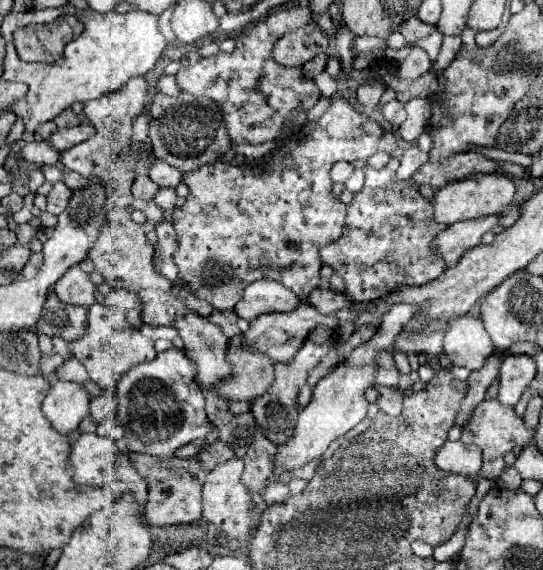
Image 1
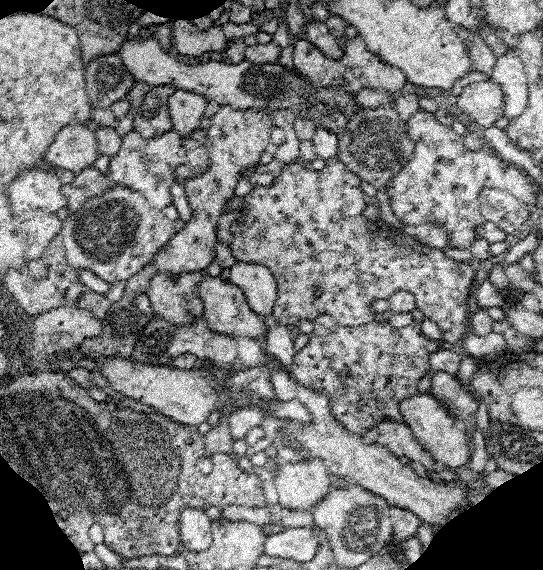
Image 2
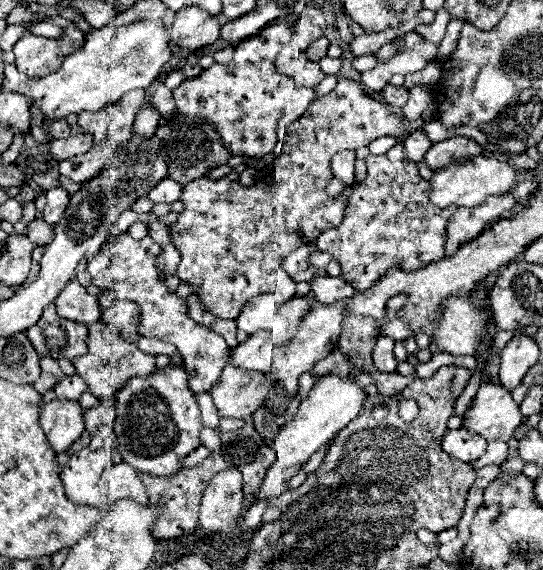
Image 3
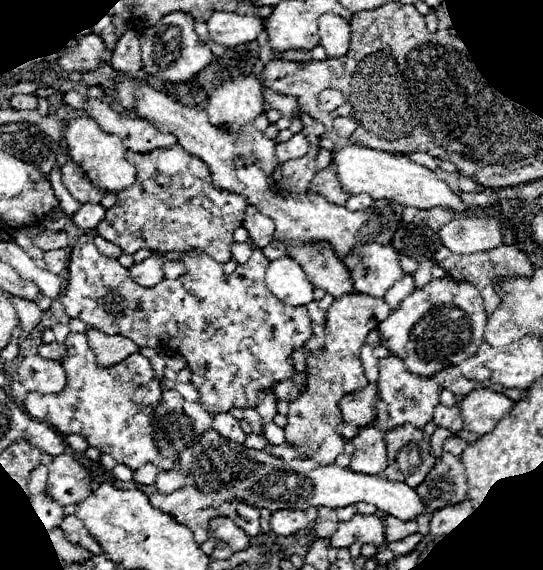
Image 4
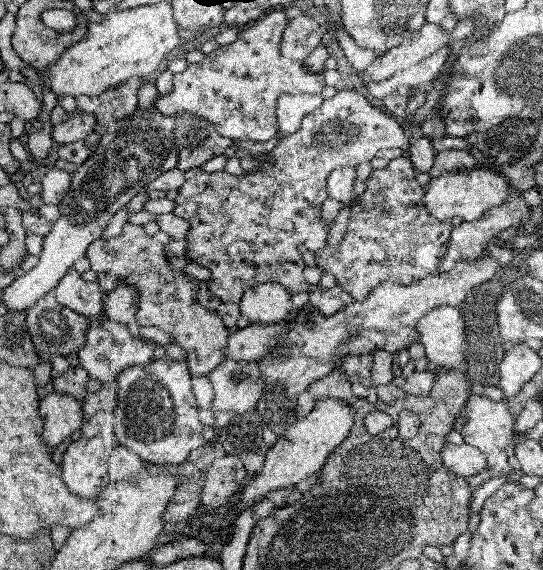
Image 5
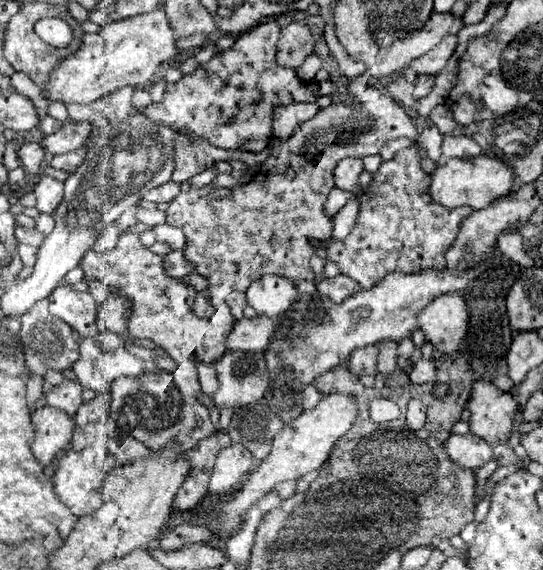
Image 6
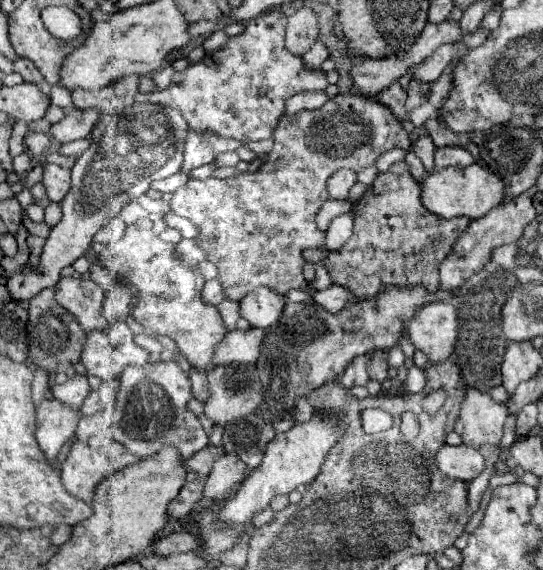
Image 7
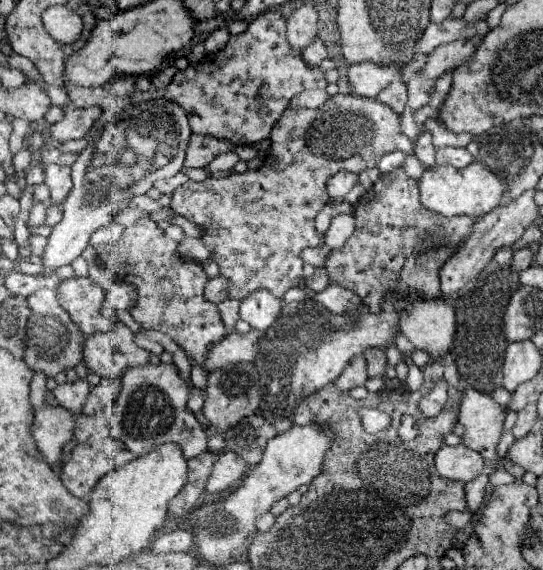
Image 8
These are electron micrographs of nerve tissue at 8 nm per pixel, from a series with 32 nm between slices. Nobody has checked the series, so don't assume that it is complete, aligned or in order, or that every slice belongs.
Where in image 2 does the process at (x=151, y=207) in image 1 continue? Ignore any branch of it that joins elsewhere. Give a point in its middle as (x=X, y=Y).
(x=287, y=152)

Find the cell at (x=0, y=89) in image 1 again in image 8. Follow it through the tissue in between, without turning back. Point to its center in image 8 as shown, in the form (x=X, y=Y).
(x=30, y=103)

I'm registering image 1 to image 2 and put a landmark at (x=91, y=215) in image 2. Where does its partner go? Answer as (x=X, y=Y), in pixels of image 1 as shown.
(x=132, y=419)

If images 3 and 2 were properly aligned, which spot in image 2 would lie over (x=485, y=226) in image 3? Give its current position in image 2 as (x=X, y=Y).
(x=403, y=458)

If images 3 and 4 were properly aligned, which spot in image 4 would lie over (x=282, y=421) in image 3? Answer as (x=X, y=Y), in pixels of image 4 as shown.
(x=398, y=206)

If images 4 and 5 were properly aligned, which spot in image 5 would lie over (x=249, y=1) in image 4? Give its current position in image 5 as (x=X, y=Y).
(x=532, y=399)

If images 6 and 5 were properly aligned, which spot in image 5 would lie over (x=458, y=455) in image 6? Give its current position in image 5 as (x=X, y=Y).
(x=451, y=466)

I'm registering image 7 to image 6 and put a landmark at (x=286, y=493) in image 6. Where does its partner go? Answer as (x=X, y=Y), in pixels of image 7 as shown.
(x=279, y=504)

